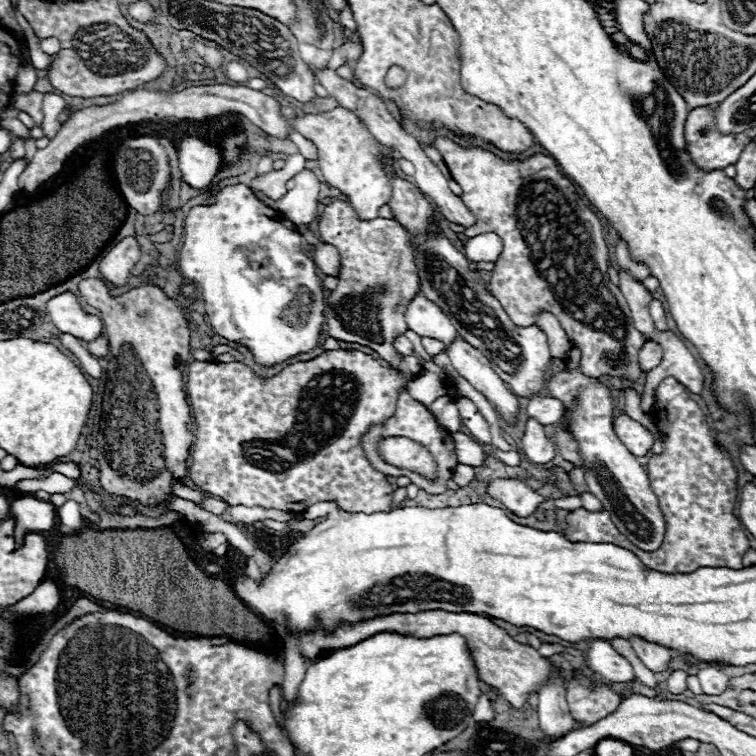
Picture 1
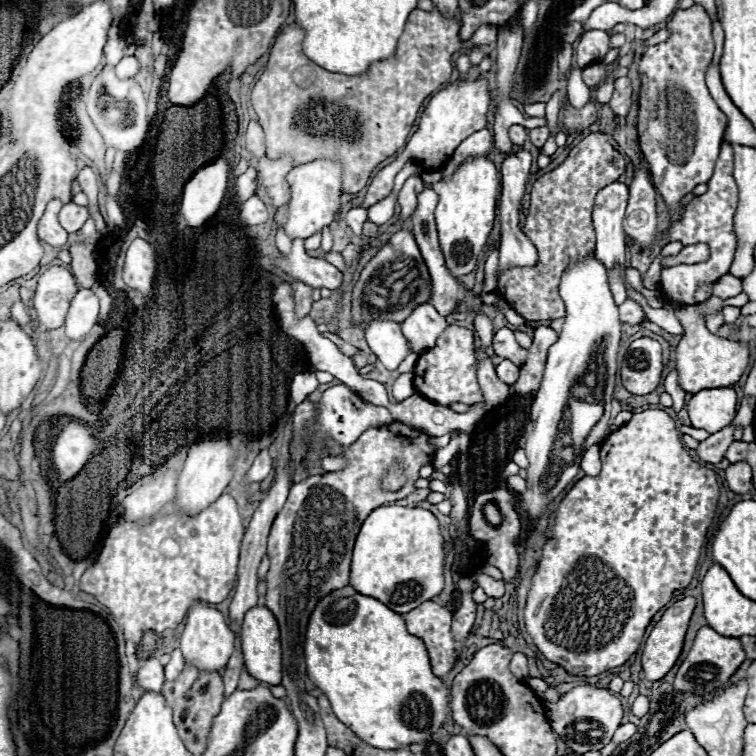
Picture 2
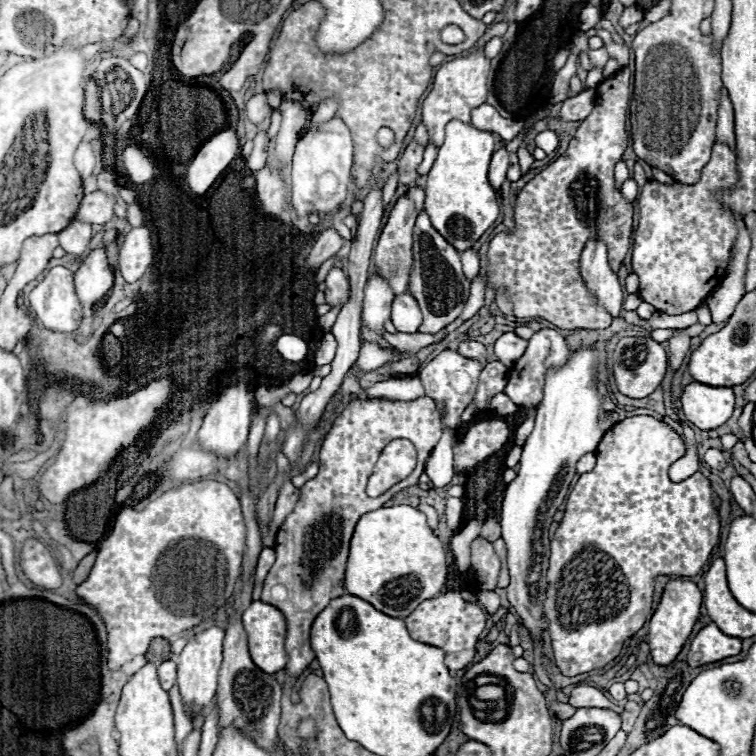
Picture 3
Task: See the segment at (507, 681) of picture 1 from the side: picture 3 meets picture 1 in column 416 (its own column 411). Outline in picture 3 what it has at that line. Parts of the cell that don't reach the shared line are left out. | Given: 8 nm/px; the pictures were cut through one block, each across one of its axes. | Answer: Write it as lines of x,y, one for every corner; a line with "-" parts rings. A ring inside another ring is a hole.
454,590
454,592
440,594
436,598
424,600
404,622
414,640
442,648
446,652
446,666
448,670
454,672
454,670
466,668
472,662
478,636
486,626
486,614
484,610
480,610
478,604
462,600
460,592

